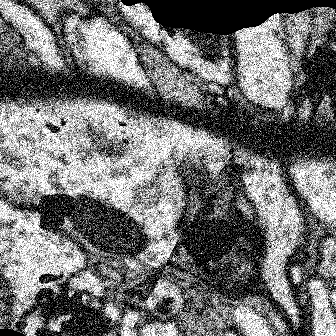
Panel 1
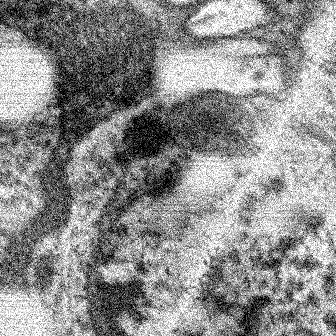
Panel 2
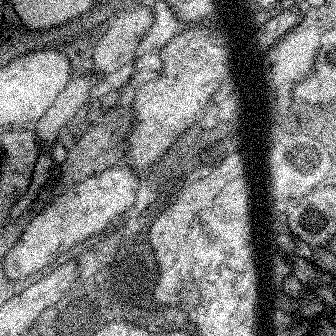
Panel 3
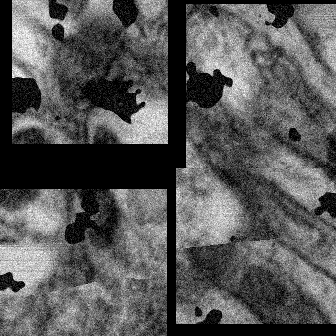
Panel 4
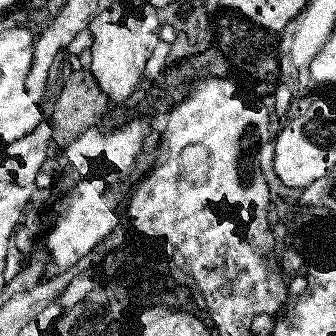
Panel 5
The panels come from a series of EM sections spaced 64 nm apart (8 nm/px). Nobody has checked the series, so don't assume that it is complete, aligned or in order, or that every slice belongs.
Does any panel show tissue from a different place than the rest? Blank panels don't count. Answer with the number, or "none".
2

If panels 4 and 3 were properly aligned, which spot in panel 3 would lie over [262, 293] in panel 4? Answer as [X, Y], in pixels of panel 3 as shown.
[76, 319]

